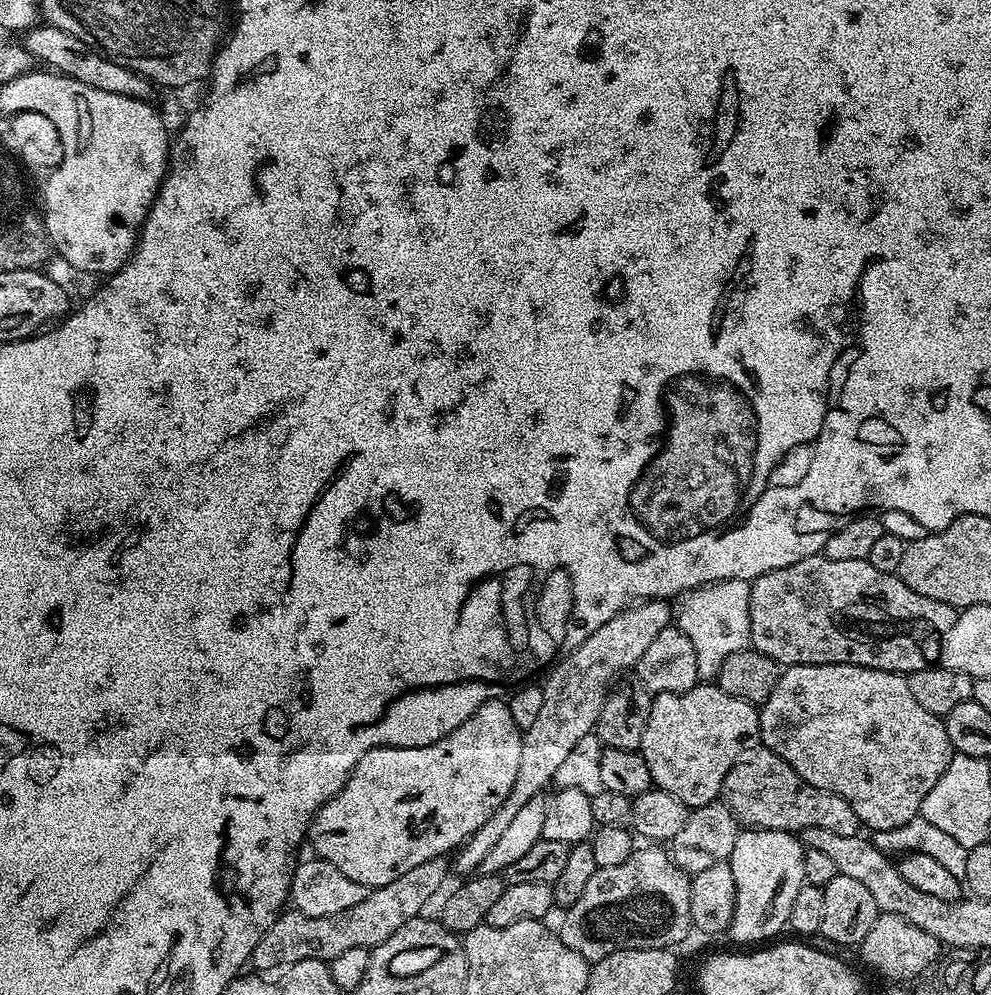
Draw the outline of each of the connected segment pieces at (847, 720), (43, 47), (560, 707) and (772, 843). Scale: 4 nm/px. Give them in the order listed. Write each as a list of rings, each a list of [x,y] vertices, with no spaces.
[[[789,664],[781,671],[778,686],[774,686],[774,694],[770,694],[770,698],[766,698],[766,702],[759,705],[758,711],[760,714],[760,744],[769,748],[774,754],[778,754],[778,758],[790,762],[794,771],[806,782],[810,782],[810,786],[818,786],[822,790],[830,790],[830,794],[838,794],[838,798],[846,798],[846,802],[854,806],[854,814],[858,814],[861,825],[872,832],[894,830],[906,822],[917,819],[920,816],[920,807],[926,794],[930,794],[930,790],[934,790],[934,782],[938,782],[938,778],[946,774],[946,766],[950,766],[954,755],[943,719],[930,714],[930,710],[925,710],[913,698],[907,675],[899,672],[874,670],[853,664]]]
[[[44,22],[28,29],[23,33],[22,45],[32,55],[33,61],[40,63],[41,60],[44,63],[41,65],[47,66],[51,71],[74,78],[78,82],[86,82],[86,86],[94,86],[94,90],[110,90],[110,94],[133,96],[139,100],[148,100],[154,90],[145,76],[138,75],[126,66],[116,64],[109,56],[90,46],[88,40],[74,38],[74,34],[66,34],[66,30],[56,28],[50,23]]]
[[[645,600],[623,608],[618,615],[610,618],[610,622],[598,626],[598,630],[594,630],[594,634],[590,634],[590,638],[586,638],[582,646],[567,653],[547,673],[548,681],[543,681],[542,684],[542,711],[538,713],[534,726],[523,729],[522,732],[522,755],[518,761],[514,787],[506,796],[506,802],[502,802],[494,815],[476,833],[469,836],[455,853],[455,871],[457,868],[460,872],[468,872],[464,874],[475,873],[486,854],[494,850],[498,838],[502,838],[502,833],[510,827],[510,822],[514,822],[518,810],[522,810],[522,806],[526,806],[530,798],[541,795],[545,791],[543,788],[555,781],[558,766],[562,766],[562,761],[570,755],[570,750],[574,750],[574,746],[578,746],[582,738],[593,735],[598,714],[610,689],[623,677],[620,675],[627,668],[628,671],[635,669],[642,654],[646,654],[646,649],[650,647],[650,642],[654,642],[654,638],[658,638],[658,634],[662,634],[662,630],[673,623],[674,608],[670,605],[668,600]]]
[[[744,828],[737,831],[734,850],[726,861],[732,868],[734,886],[736,887],[734,914],[727,931],[727,935],[732,936],[733,942],[736,943],[733,945],[760,946],[776,938],[771,938],[771,936],[776,936],[780,931],[785,931],[788,928],[788,919],[794,898],[797,896],[800,887],[805,884],[802,874],[804,850],[801,837],[791,832],[766,830],[765,828]]]

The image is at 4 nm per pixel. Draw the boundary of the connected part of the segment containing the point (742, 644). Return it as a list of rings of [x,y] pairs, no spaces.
[[[717,580],[715,584],[704,584],[687,593],[685,600],[688,601],[678,608],[678,626],[694,646],[694,658],[698,658],[698,674],[701,681],[711,681],[718,674],[722,662],[730,658],[730,654],[749,647],[752,638],[750,634],[751,589],[751,583],[747,580]]]

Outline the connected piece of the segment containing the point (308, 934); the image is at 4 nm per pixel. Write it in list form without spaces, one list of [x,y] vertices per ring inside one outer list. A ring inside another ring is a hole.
[[[435,856],[430,862],[422,862],[414,866],[414,870],[406,870],[402,878],[394,878],[394,882],[386,882],[386,886],[374,888],[369,891],[362,902],[350,906],[350,910],[342,910],[342,914],[330,914],[322,918],[307,916],[295,910],[285,910],[280,917],[270,926],[266,934],[254,946],[252,951],[251,967],[257,973],[268,974],[271,968],[283,969],[294,962],[303,960],[323,960],[331,962],[338,958],[338,954],[355,948],[374,949],[394,930],[406,926],[415,916],[425,911],[424,907],[436,896],[436,891],[448,880],[450,860],[448,856]]]

